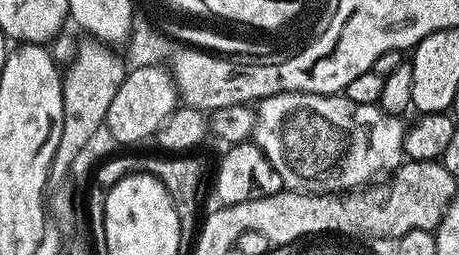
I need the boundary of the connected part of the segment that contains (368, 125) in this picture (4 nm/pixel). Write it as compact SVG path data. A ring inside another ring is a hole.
M285 91L257 100L252 142L272 161L285 190L333 195L369 184L377 171L390 173L402 166L402 122L377 105L356 105L344 93L305 95Z

